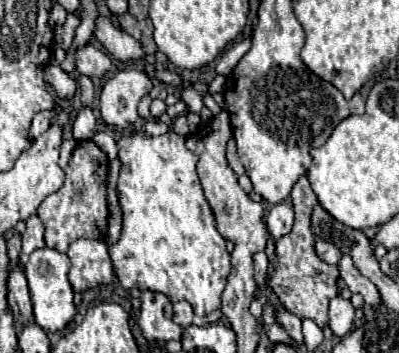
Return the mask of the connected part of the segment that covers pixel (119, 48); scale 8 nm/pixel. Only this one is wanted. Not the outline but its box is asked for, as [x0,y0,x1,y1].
[95,17,145,61]

